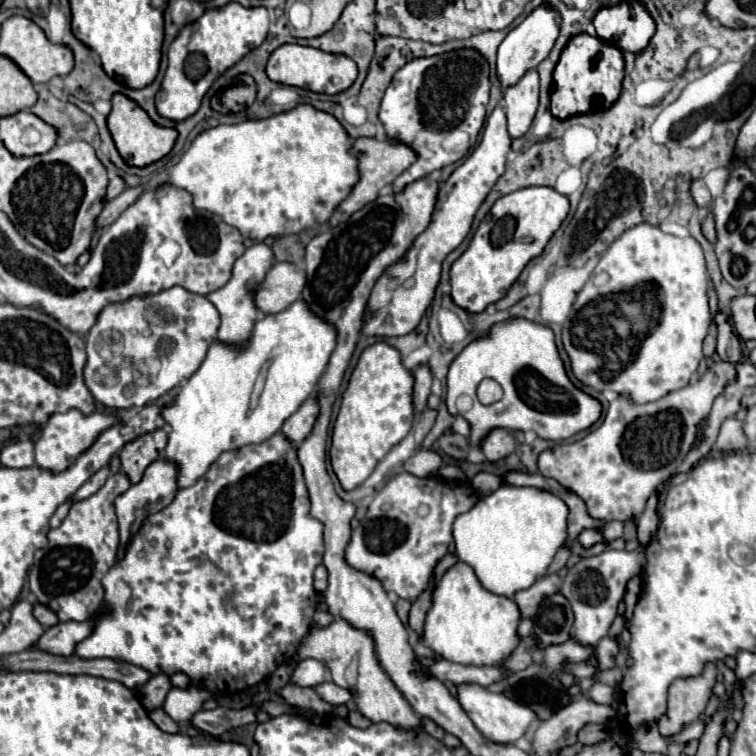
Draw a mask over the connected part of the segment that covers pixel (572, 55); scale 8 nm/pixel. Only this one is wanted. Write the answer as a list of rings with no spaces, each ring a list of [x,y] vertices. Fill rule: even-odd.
[[[589,34],[573,36],[561,52],[561,58],[553,72],[551,112],[555,118],[565,120],[573,114],[587,114],[601,108],[611,108],[619,98],[623,82],[623,52],[605,40]]]

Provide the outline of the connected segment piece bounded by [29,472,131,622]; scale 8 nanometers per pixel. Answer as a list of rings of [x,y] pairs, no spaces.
[[[119,472],[107,478],[103,488],[95,492],[95,496],[89,496],[87,500],[79,500],[79,504],[73,504],[67,518],[61,522],[59,528],[49,530],[49,544],[47,548],[35,552],[35,562],[29,570],[29,586],[31,592],[37,596],[37,602],[51,608],[61,622],[83,622],[89,620],[101,606],[103,602],[103,588],[101,588],[101,578],[107,574],[107,570],[115,564],[117,558],[117,548],[119,548],[119,528],[117,528],[117,518],[115,518],[115,498],[123,494],[131,486],[127,474]]]

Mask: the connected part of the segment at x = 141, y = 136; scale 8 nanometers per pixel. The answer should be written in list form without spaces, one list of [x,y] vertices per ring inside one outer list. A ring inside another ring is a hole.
[[[119,92],[113,96],[111,102],[113,102],[113,110],[107,118],[107,124],[109,124],[111,136],[115,140],[115,146],[117,146],[119,154],[123,156],[123,160],[129,166],[147,166],[151,162],[161,160],[163,156],[167,156],[171,152],[171,148],[177,140],[177,130],[175,128],[157,126],[137,102],[133,102],[131,98],[127,98]]]

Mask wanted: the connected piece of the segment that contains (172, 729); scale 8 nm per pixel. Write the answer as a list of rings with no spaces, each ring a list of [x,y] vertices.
[[[155,708],[155,710],[151,710],[151,712],[149,712],[149,718],[151,718],[151,722],[153,722],[157,728],[161,728],[163,732],[169,732],[169,734],[179,732],[179,724],[173,722],[173,720],[165,714],[163,708]]]

